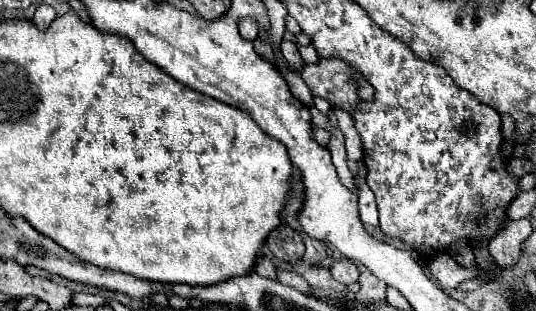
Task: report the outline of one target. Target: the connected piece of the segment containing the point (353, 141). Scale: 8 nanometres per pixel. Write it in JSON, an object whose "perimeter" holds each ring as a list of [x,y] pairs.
{"perimeter":[[[336,111],[336,117],[338,117],[338,125],[340,125],[340,131],[344,133],[344,141],[346,141],[346,151],[348,151],[348,159],[350,161],[360,161],[362,155],[364,155],[364,147],[362,147],[362,139],[354,127],[354,121],[350,119],[344,119],[340,121],[340,113]]]}

